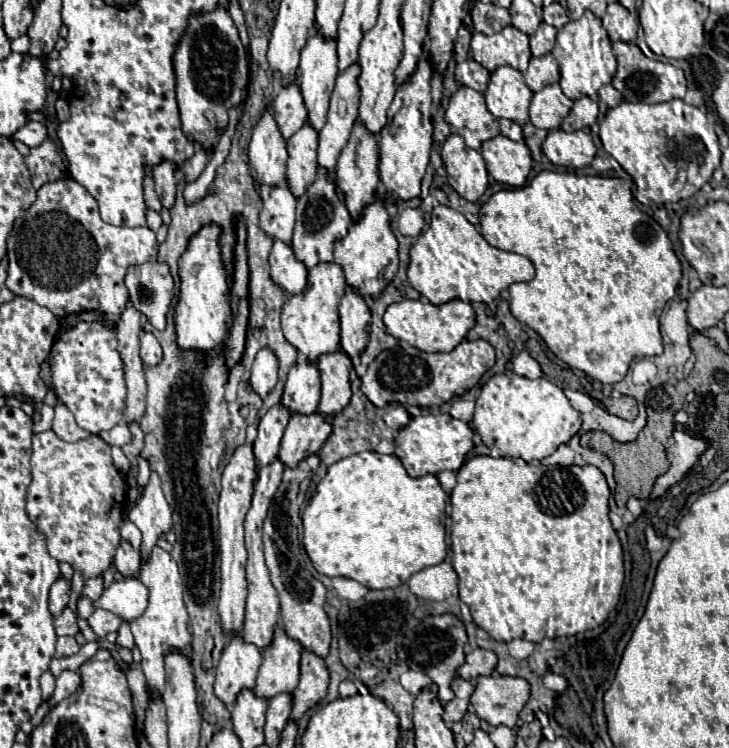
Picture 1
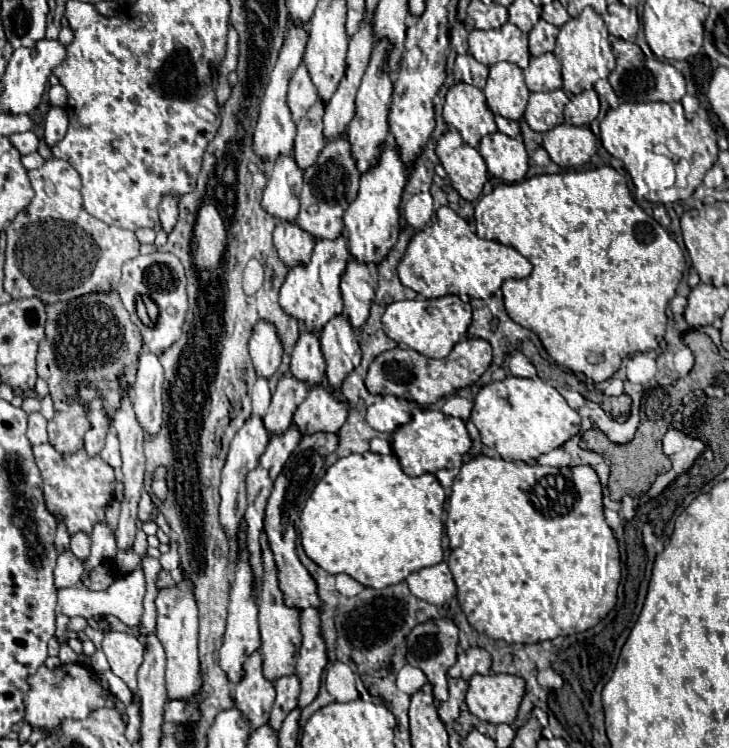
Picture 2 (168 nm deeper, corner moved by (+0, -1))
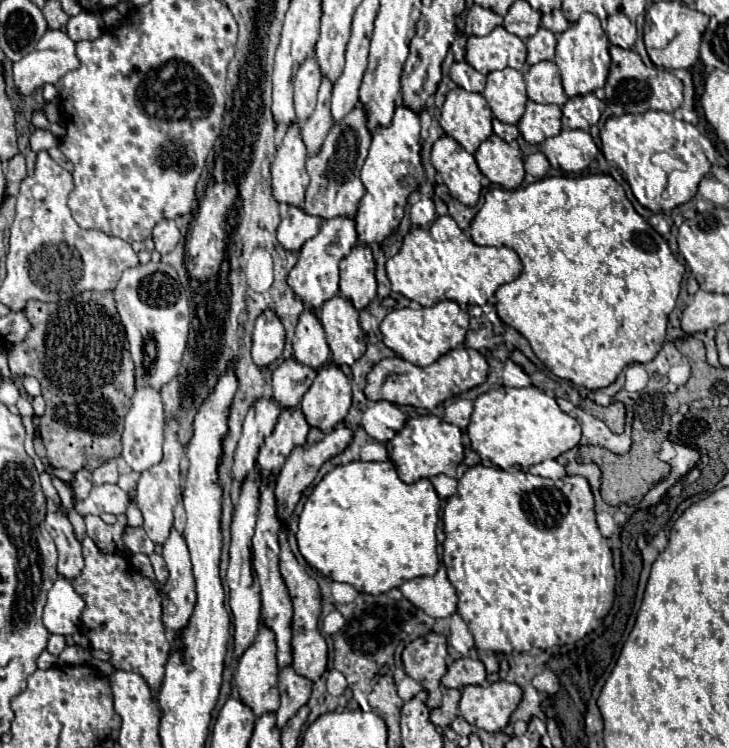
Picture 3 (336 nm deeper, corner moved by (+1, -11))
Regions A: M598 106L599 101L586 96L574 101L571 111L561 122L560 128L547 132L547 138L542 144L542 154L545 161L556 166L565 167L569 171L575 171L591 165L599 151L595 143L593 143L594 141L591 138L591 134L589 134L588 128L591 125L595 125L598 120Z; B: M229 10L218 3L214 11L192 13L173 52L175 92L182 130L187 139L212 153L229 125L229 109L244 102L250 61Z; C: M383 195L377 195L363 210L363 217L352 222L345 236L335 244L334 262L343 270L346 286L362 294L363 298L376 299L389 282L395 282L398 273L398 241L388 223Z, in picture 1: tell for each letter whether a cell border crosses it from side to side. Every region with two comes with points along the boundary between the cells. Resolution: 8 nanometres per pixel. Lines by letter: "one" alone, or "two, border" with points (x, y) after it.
A: two, border (559, 128), (566, 132), (580, 129), (588, 131)
B: one
C: one

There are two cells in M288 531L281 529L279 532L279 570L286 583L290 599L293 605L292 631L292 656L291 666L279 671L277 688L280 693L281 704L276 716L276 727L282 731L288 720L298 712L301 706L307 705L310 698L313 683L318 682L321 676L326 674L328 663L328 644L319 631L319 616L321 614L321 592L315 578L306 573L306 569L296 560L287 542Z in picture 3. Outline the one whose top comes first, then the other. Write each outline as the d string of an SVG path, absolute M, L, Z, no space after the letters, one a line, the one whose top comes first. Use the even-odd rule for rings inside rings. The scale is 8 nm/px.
M288 531L279 532L279 570L286 583L293 605L292 631L292 668L299 676L304 676L313 683L318 682L326 674L328 663L328 644L319 631L319 616L321 614L321 592L315 578L306 573L306 569L296 560L287 542Z
M291 665L279 671L277 688L280 693L281 704L279 704L277 712L275 712L276 727L282 731L282 728L298 712L298 709L307 705L313 682L304 678L304 676L296 674Z

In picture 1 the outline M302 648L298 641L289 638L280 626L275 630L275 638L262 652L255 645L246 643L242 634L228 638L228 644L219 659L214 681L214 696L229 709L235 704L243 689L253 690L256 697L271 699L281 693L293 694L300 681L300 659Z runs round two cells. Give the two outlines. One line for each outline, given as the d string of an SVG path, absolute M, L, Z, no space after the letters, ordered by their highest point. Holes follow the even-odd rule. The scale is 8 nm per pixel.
M277 627L271 645L262 651L261 666L252 689L255 696L271 699L281 693L293 694L300 681L301 652L299 642Z
M240 633L228 638L217 662L214 696L229 709L243 689L254 689L262 652L255 645L246 643Z

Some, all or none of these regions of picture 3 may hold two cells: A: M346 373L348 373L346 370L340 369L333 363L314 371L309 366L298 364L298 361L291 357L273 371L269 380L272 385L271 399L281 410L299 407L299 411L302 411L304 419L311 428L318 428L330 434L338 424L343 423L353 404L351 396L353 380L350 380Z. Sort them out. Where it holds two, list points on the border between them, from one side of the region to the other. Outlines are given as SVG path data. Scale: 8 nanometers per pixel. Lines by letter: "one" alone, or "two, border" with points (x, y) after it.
A: two, border (317, 371), (303, 394), (298, 404), (299, 406)

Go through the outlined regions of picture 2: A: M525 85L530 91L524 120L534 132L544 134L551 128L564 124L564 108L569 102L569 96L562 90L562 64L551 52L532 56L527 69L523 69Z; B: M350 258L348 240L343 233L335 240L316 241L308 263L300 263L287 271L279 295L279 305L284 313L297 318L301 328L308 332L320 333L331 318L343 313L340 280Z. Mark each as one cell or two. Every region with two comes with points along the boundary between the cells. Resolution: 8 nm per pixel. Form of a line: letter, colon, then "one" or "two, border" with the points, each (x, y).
A: two, border (561, 89), (532, 91), (530, 93)
B: one

